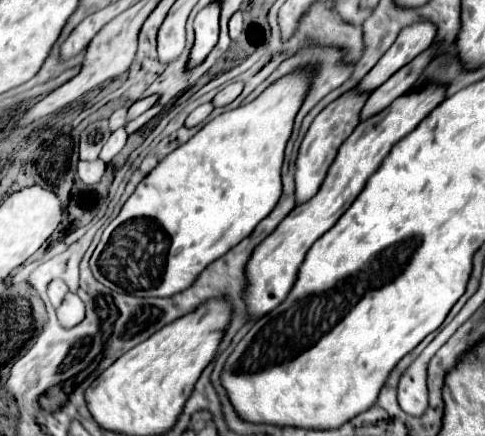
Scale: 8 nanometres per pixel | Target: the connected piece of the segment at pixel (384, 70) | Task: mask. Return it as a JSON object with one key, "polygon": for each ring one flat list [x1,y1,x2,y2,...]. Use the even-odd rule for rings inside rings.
{"polygon":[[422,21,418,25,408,25,406,29,402,29,394,45,388,49,388,53,360,81,360,89,374,91,376,87,380,87,386,79,390,79,390,75,394,75,400,67,404,67,418,53,430,47,434,37,436,37,436,29,434,25,430,25,430,21]]}

